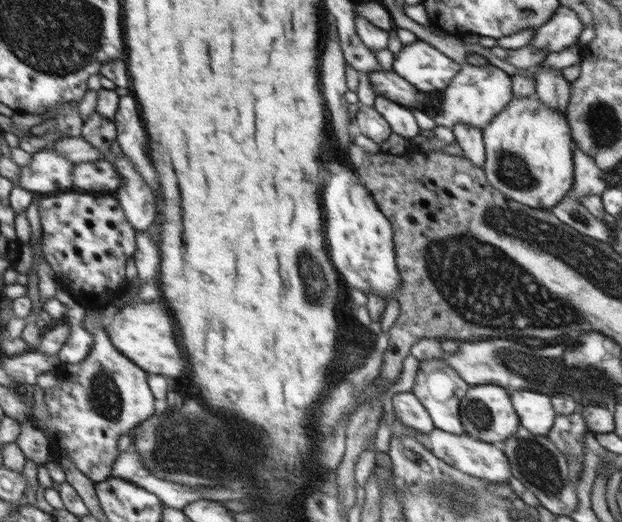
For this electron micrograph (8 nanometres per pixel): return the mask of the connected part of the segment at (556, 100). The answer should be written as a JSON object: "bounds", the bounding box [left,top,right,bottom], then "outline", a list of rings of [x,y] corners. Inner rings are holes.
{"bounds":[535,66,572,114],"outline":[[[539,66],[539,73],[535,74],[536,95],[545,106],[554,108],[566,114],[571,104],[572,86],[565,80],[561,69]]]}

